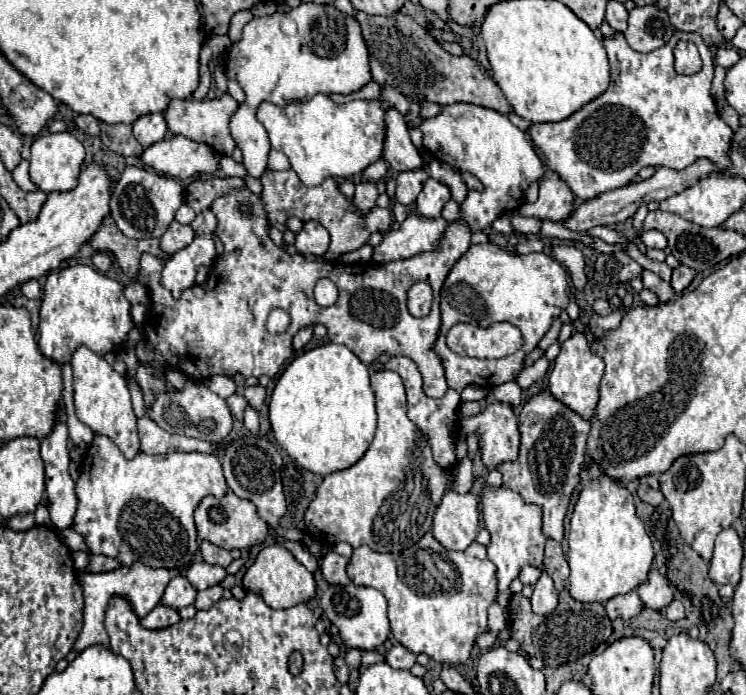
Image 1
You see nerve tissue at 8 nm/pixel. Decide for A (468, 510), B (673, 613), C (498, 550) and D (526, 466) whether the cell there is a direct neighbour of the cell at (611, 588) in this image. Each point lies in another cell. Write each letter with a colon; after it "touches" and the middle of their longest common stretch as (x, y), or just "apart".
A: apart
B: apart
C: apart
D: touches (579, 472)

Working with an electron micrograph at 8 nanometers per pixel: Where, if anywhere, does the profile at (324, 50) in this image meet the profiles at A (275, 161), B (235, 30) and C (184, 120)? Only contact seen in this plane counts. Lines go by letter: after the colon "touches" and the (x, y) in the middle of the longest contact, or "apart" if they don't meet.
A: touches (267, 158)
B: touches (242, 29)
C: touches (229, 127)

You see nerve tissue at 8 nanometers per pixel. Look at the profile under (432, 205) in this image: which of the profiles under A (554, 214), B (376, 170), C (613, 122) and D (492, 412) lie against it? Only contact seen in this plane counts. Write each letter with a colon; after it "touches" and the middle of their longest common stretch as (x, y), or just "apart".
A: apart
B: apart
C: apart
D: apart

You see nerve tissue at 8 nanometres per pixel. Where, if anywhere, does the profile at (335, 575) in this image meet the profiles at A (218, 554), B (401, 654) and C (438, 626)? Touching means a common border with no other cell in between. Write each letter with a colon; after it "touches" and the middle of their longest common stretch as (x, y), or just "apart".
A: apart
B: apart
C: touches (346, 571)

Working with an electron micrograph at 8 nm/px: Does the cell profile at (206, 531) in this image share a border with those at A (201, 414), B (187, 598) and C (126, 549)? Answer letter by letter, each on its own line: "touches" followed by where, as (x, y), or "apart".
A: apart
B: apart
C: touches (195, 508)

